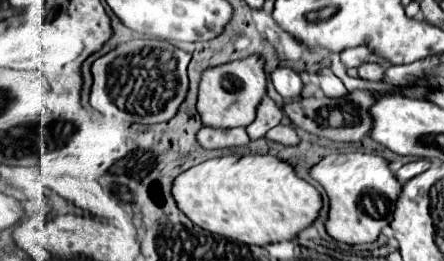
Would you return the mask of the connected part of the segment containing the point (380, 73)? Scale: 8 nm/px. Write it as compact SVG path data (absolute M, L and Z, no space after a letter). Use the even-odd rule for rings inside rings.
M367 63L363 67L359 67L359 75L367 81L375 81L375 83L381 83L385 79L385 69L381 65L375 65L375 63Z

